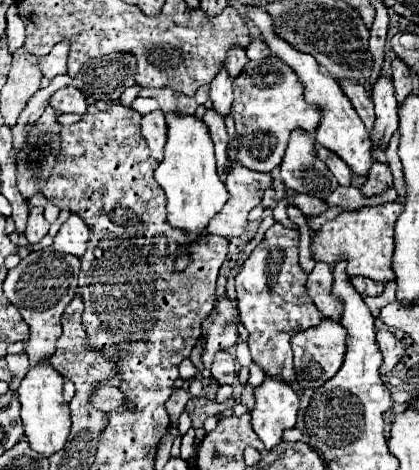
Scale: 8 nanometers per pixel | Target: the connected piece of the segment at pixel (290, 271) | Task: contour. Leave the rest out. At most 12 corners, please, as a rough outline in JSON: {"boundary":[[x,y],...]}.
{"boundary":[[276,222],[236,276],[252,360],[296,382],[290,338],[326,320],[296,230]]}

